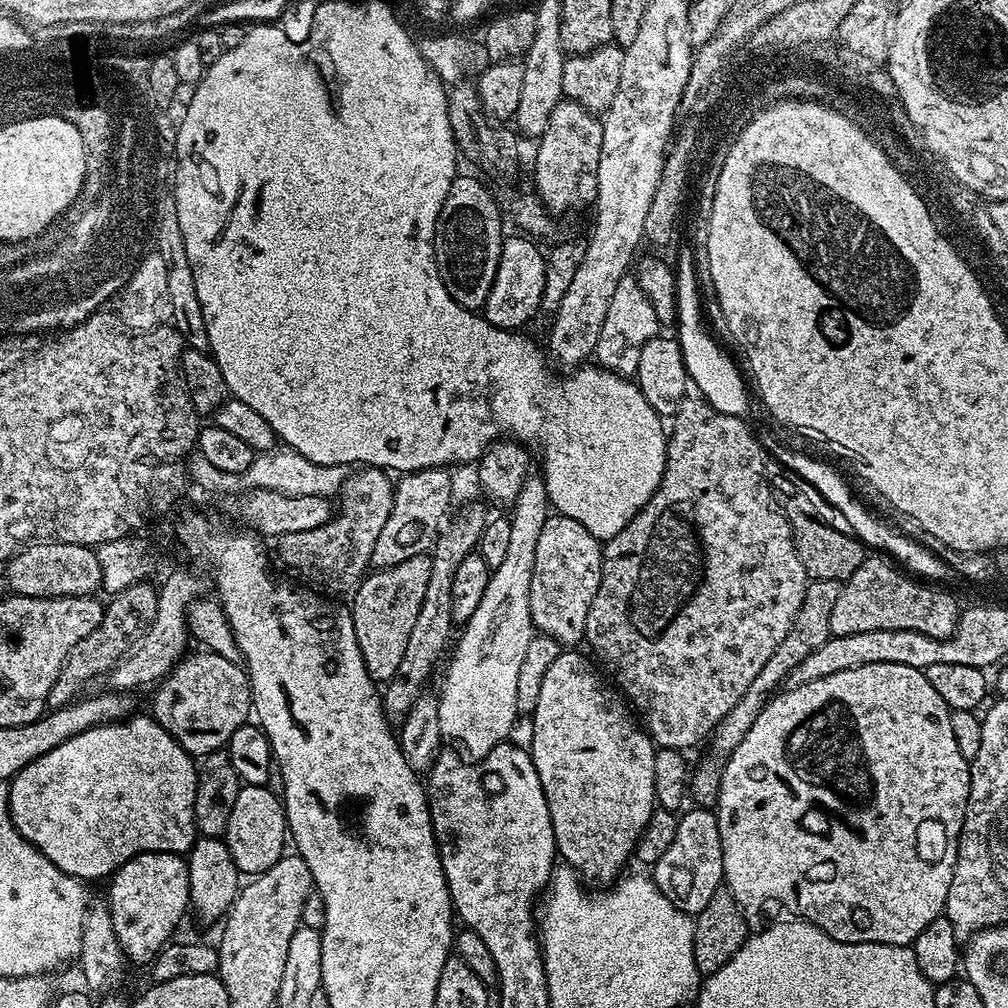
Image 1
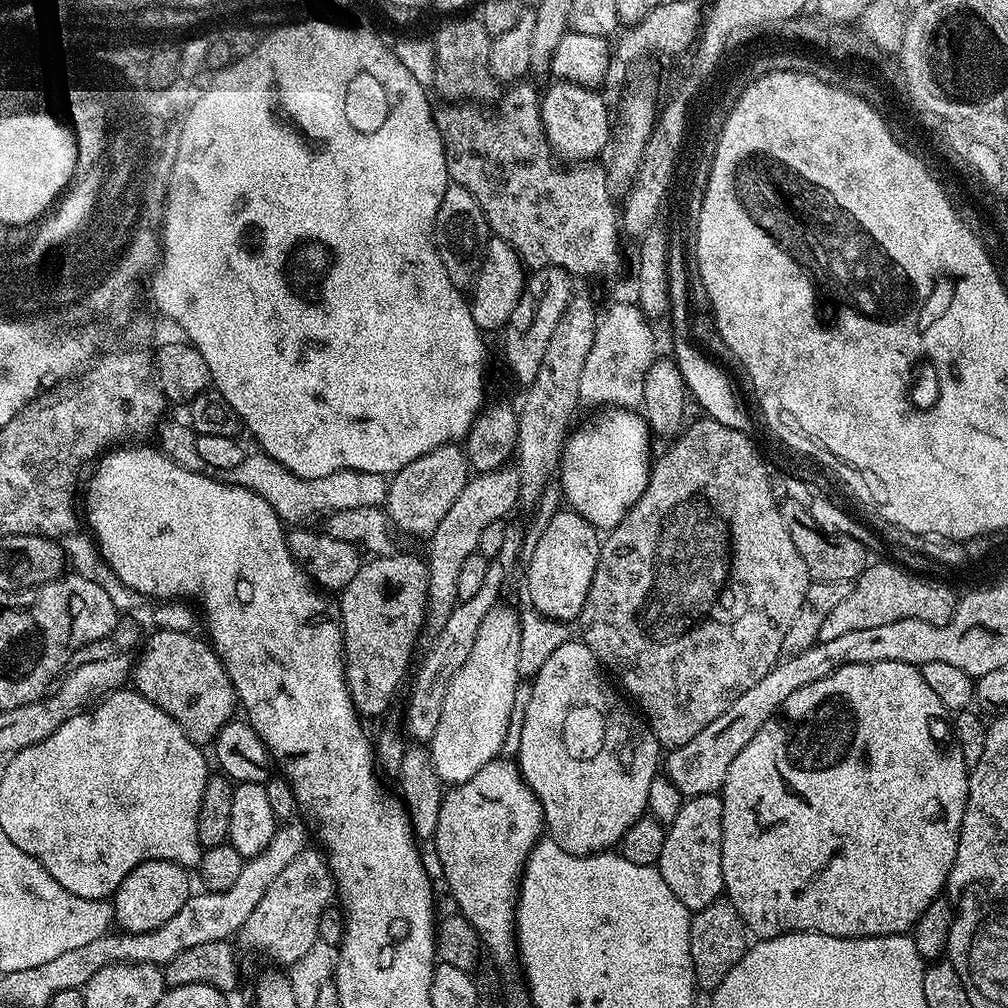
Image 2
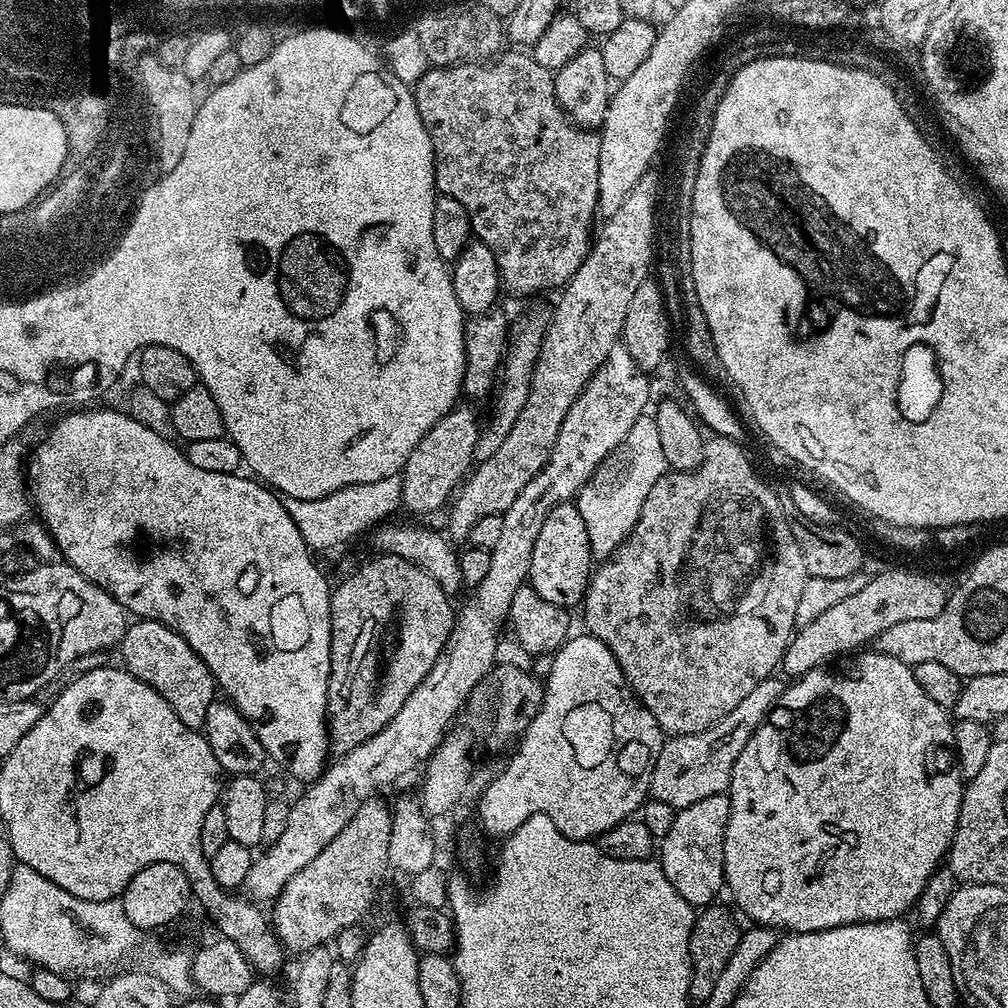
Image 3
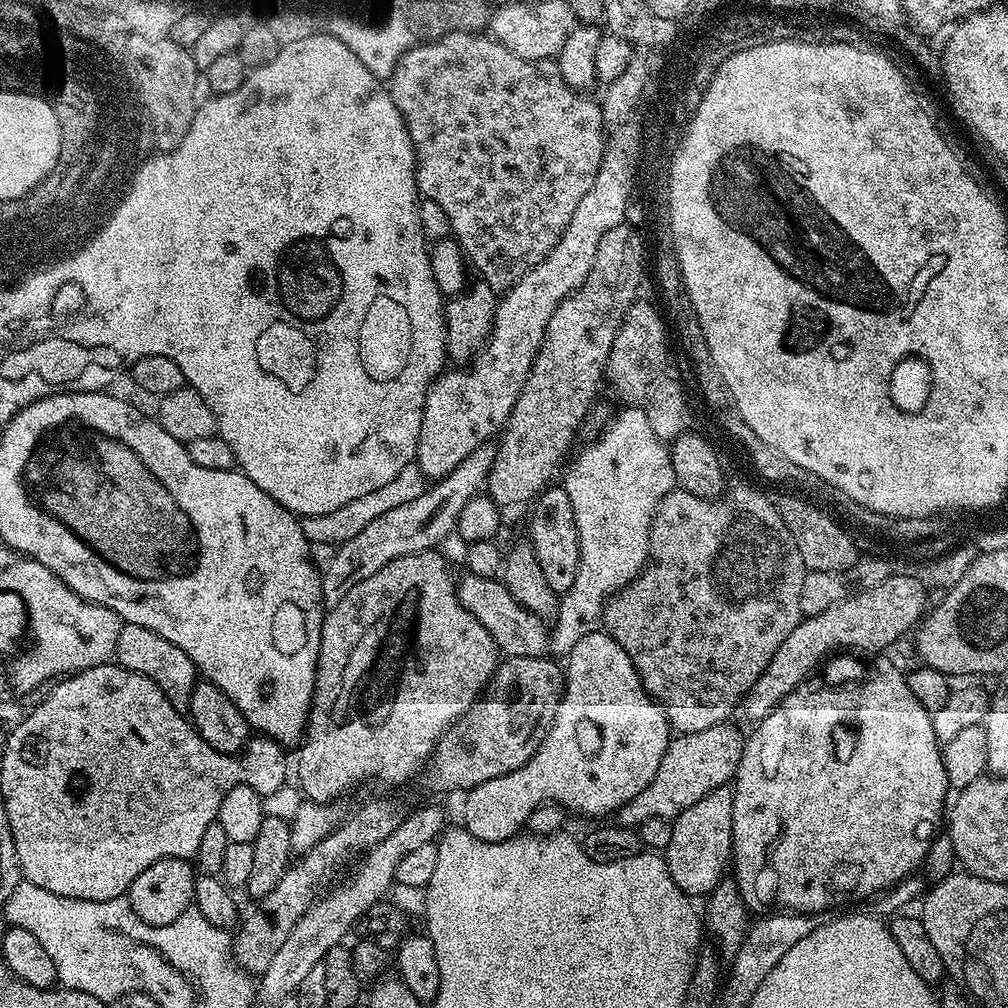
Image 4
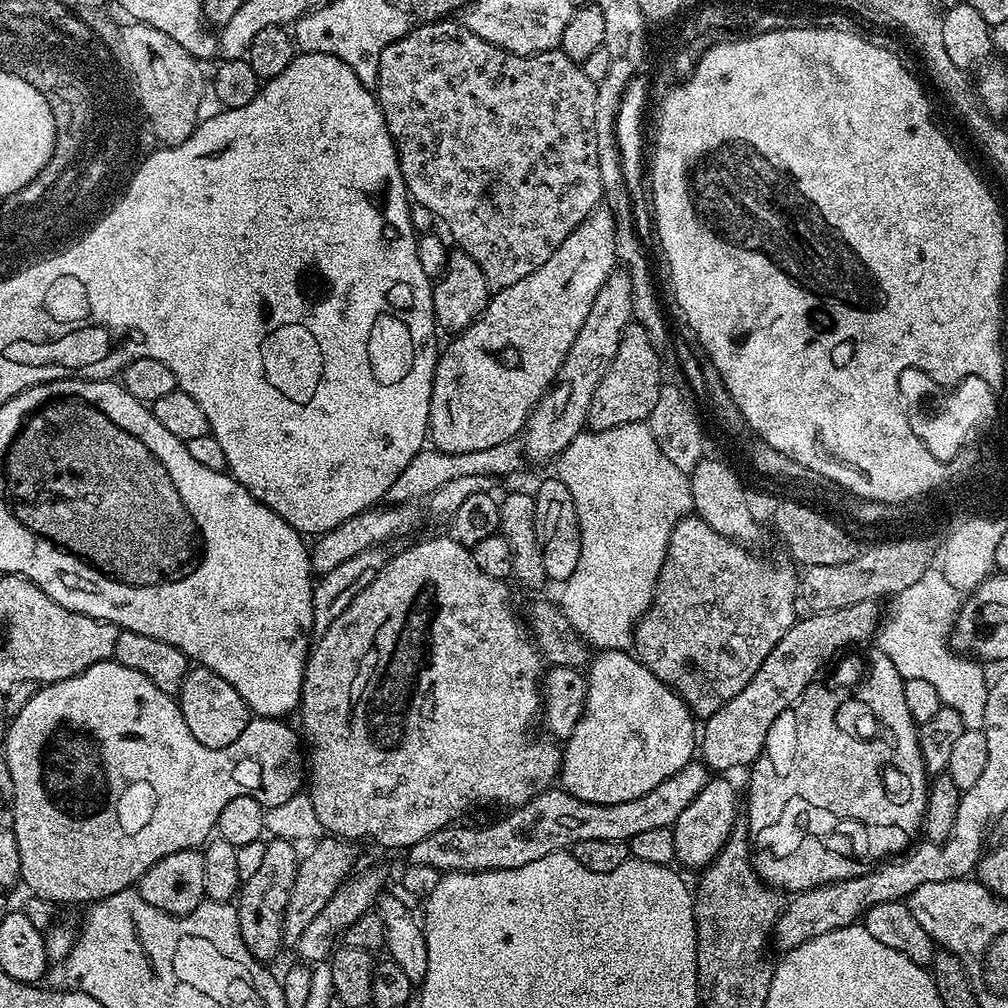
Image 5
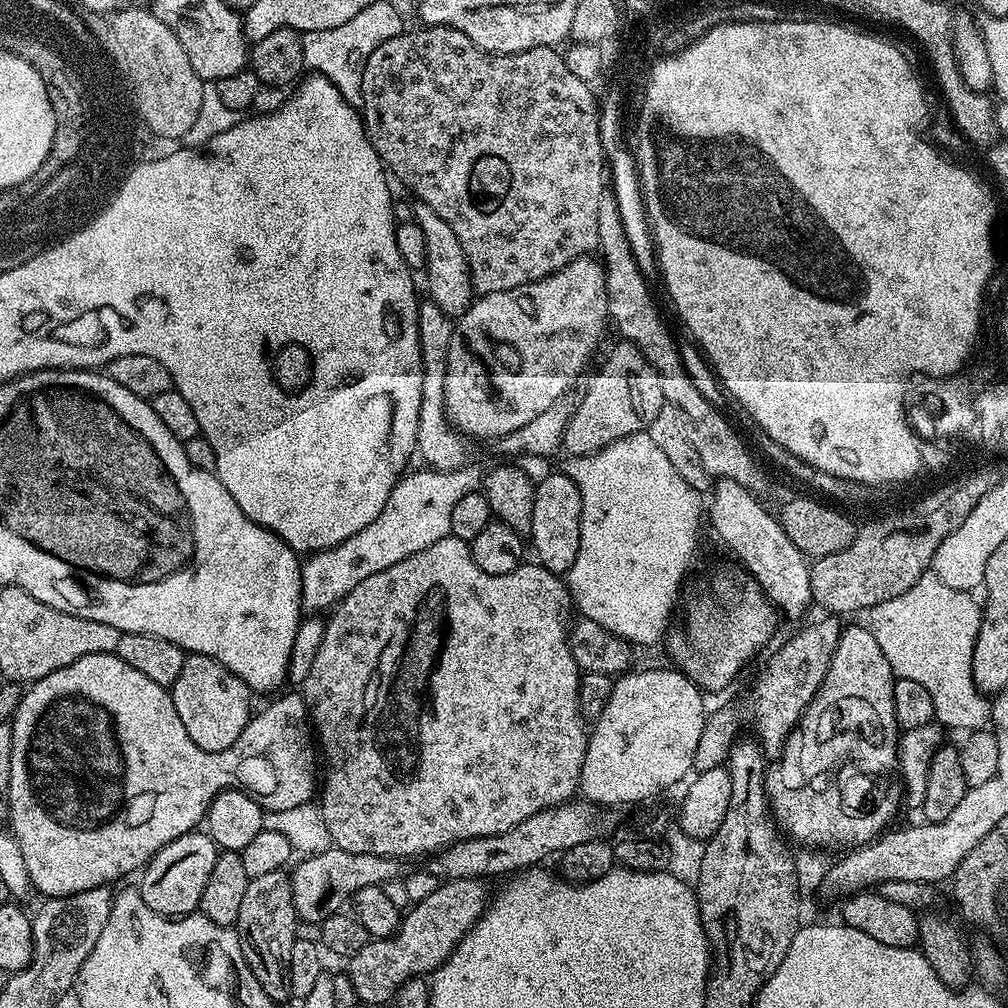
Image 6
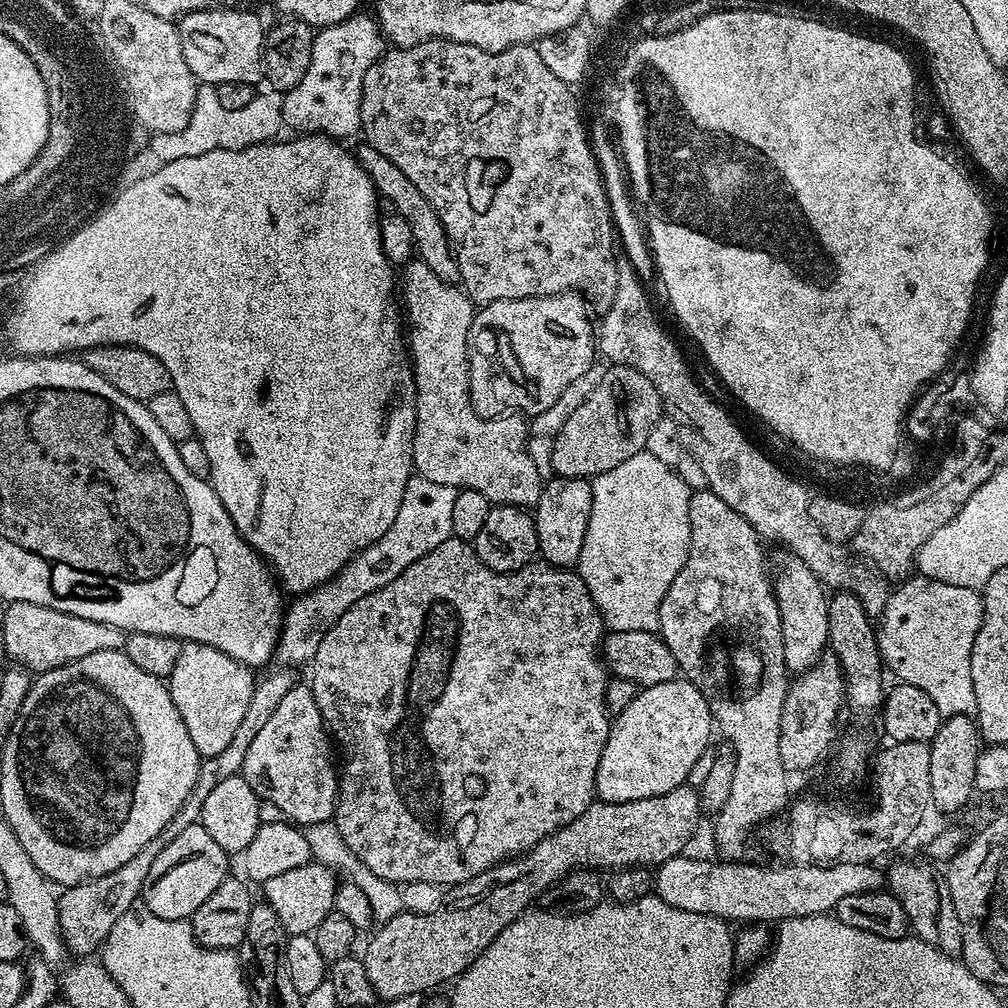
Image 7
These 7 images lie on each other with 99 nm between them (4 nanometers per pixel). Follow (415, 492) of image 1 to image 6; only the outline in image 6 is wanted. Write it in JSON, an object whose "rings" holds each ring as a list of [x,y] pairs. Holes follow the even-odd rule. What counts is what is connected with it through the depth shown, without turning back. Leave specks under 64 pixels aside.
{"rings":[[[581,258],[570,262],[552,276],[523,284],[514,290],[502,290],[473,299],[471,306],[464,311],[463,316],[455,321],[452,330],[446,378],[444,379],[444,412],[448,416],[448,421],[457,432],[465,437],[477,436],[478,439],[489,440],[489,442],[518,430],[518,426],[526,426],[526,422],[530,422],[533,418],[538,418],[538,414],[550,410],[550,406],[554,406],[554,402],[565,399],[567,392],[564,391],[579,378],[580,371],[587,366],[588,359],[595,354],[596,347],[599,346],[600,339],[604,336],[604,324],[606,328],[608,323],[608,291],[604,281],[604,270],[597,261],[595,264],[592,258]]]}

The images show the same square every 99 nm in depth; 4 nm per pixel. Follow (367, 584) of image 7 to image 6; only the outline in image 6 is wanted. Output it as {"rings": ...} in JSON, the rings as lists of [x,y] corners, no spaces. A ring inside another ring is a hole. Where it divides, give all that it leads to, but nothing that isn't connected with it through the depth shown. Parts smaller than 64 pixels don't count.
{"rings":[[[472,467],[455,468],[450,472],[409,471],[401,476],[390,490],[382,514],[366,526],[366,530],[358,530],[358,534],[346,538],[346,542],[338,546],[311,553],[301,563],[300,602],[303,611],[308,614],[327,613],[344,599],[347,592],[354,590],[358,582],[366,582],[370,574],[390,570],[390,566],[402,562],[402,558],[410,558],[410,554],[418,554],[418,550],[426,550],[426,546],[434,546],[434,542],[452,535],[450,517],[455,504],[466,498],[466,494],[477,491],[482,484],[482,472],[480,476],[479,470]]]}

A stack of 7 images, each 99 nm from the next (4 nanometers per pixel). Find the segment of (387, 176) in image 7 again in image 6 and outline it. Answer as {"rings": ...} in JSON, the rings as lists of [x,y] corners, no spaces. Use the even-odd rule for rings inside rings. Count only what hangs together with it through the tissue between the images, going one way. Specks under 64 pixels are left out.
{"rings":[[[413,203],[416,225],[422,230],[422,238],[426,238],[426,277],[428,276],[428,296],[431,303],[438,306],[446,315],[459,318],[468,309],[474,299],[472,275],[466,258],[466,250],[462,250],[462,242],[458,242],[458,234],[450,230],[450,225],[434,210],[434,206]]]}

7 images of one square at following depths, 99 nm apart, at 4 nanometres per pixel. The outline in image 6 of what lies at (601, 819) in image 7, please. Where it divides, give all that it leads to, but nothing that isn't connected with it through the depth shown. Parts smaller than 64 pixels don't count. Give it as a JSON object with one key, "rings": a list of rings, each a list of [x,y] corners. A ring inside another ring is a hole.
{"rings":[[[445,880],[441,883],[430,898],[422,898],[415,901],[401,915],[400,926],[393,936],[381,936],[369,939],[367,943],[358,950],[357,954],[349,957],[346,964],[346,973],[355,990],[359,1001],[364,1005],[380,1006],[387,1002],[395,1001],[396,991],[406,983],[411,976],[427,977],[434,973],[436,969],[442,967],[450,958],[450,954],[460,944],[460,940],[468,931],[476,925],[476,921],[484,915],[486,905],[490,900],[487,883],[475,880]]]}

